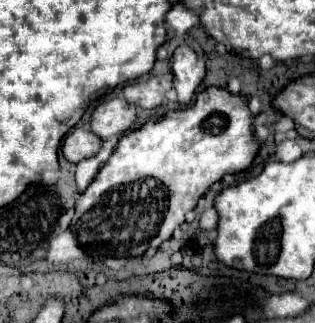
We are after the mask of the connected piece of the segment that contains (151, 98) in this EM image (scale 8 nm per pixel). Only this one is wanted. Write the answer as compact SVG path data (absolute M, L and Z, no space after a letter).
M172 74L162 76L146 76L134 84L126 84L122 94L124 98L140 108L156 108L164 102L164 94L172 88Z

